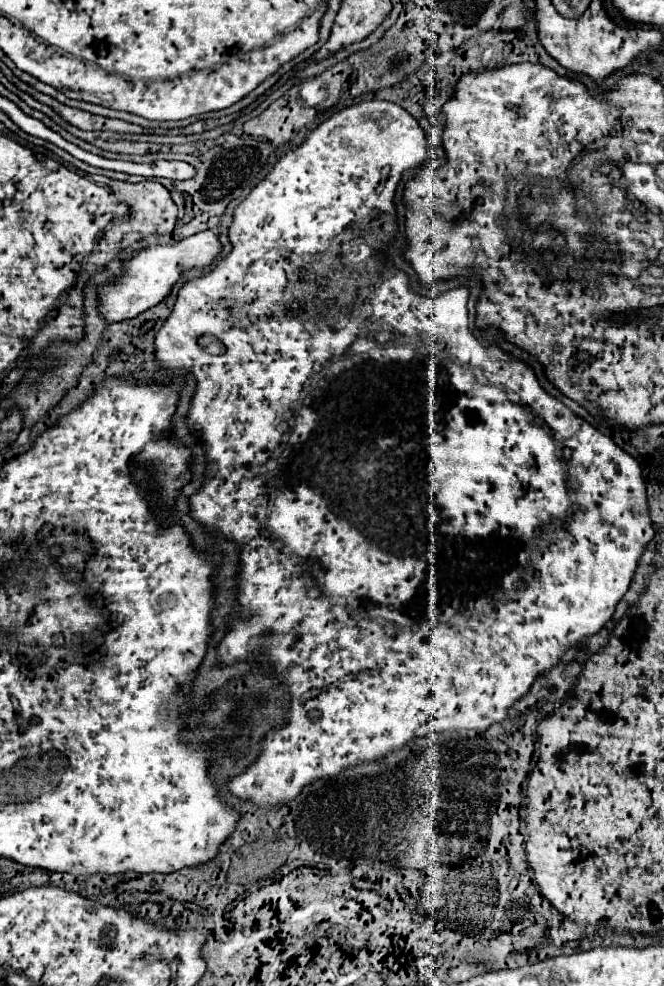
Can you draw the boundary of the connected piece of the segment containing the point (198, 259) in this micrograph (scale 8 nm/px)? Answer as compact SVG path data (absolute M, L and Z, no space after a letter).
M213 229L197 233L179 243L173 243L173 245L147 247L145 251L131 257L131 261L127 263L125 277L121 277L115 285L105 285L103 289L99 289L101 313L105 315L105 319L109 319L109 323L137 317L139 313L147 311L149 307L161 303L171 293L171 289L175 287L175 283L179 281L179 277L185 269L211 265L219 257L221 249L223 249L223 245L219 241L219 235Z

